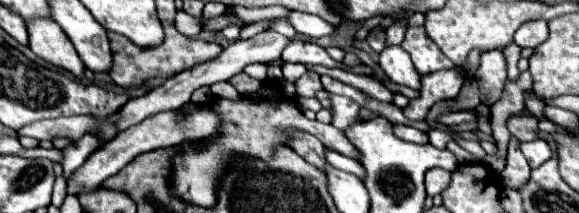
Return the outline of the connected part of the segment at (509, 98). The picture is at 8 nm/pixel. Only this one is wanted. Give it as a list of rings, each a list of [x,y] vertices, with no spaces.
[[[529,71],[521,73],[519,81],[507,81],[503,95],[495,105],[491,105],[491,129],[495,137],[495,145],[499,149],[499,159],[487,155],[483,163],[487,163],[489,169],[495,173],[501,173],[505,167],[505,155],[507,155],[507,141],[509,141],[509,129],[507,129],[507,119],[522,111],[525,108],[523,91],[529,91],[533,87],[533,77]]]

